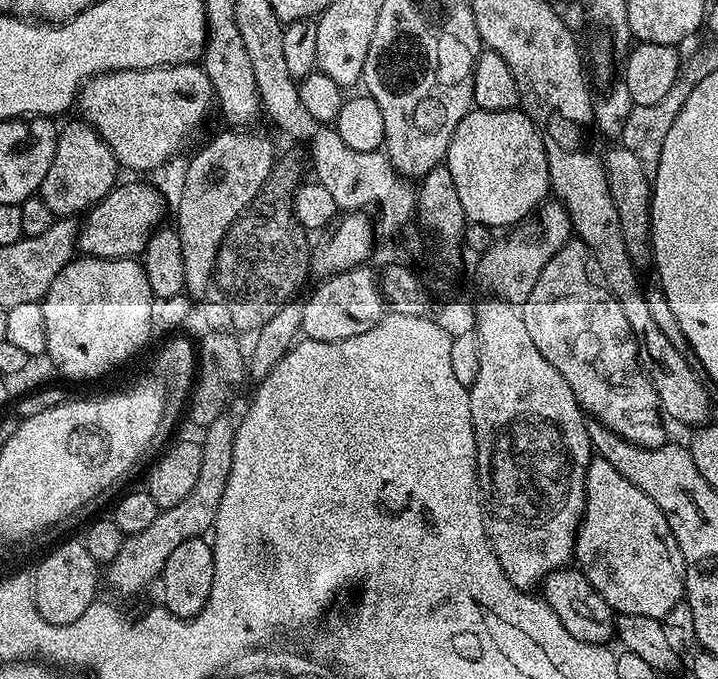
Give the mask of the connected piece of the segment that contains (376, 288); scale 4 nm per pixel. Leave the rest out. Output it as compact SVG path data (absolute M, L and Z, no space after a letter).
M361 266L335 273L333 276L321 279L317 288L313 290L312 297L303 301L304 313L302 314L301 333L307 339L318 342L338 342L346 338L354 338L354 334L366 334L379 320L386 315L384 296L380 292L380 282L377 273L371 272L370 267Z

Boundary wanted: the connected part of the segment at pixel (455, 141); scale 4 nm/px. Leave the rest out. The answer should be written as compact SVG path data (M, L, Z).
M519 107L510 110L482 110L476 108L464 115L458 122L458 130L450 138L446 157L459 201L462 202L467 219L473 225L489 230L495 228L511 229L527 221L528 215L535 213L544 204L550 192L550 170L546 162L546 146L534 122Z

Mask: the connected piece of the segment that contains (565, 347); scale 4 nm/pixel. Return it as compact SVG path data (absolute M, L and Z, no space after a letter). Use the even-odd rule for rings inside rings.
M571 238L561 246L546 266L543 266L530 296L522 305L526 331L530 333L534 346L542 353L542 358L566 378L576 403L589 417L599 424L605 424L614 434L637 444L639 448L657 448L666 442L664 424L666 417L660 410L658 394L648 381L644 367L640 365L640 355L630 322L622 314L622 306L608 292L599 275L594 271L592 255L582 241Z

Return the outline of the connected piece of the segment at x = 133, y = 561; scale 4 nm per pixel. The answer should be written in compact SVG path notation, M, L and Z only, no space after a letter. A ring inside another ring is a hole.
M227 415L220 416L213 424L203 429L204 440L200 444L202 450L202 467L198 470L198 482L194 482L194 490L178 502L178 506L163 509L146 530L133 536L125 536L122 550L118 550L118 558L106 565L106 584L109 584L120 596L132 596L143 590L147 584L155 585L160 579L160 571L166 566L166 558L170 553L195 536L203 537L204 531L211 529L216 522L218 506L222 506L222 494L226 494L226 482L230 478L230 466L234 458L234 438L236 424L228 421Z

